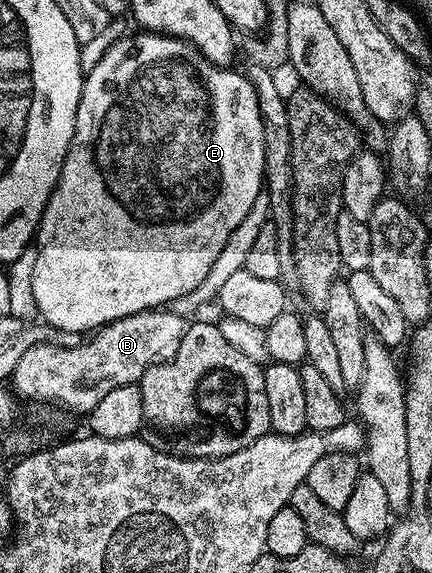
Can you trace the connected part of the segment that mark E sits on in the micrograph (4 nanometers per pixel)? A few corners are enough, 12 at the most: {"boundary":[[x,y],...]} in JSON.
{"boundary":[[178,36],[85,73],[42,323],[196,289],[265,188],[255,88]]}

